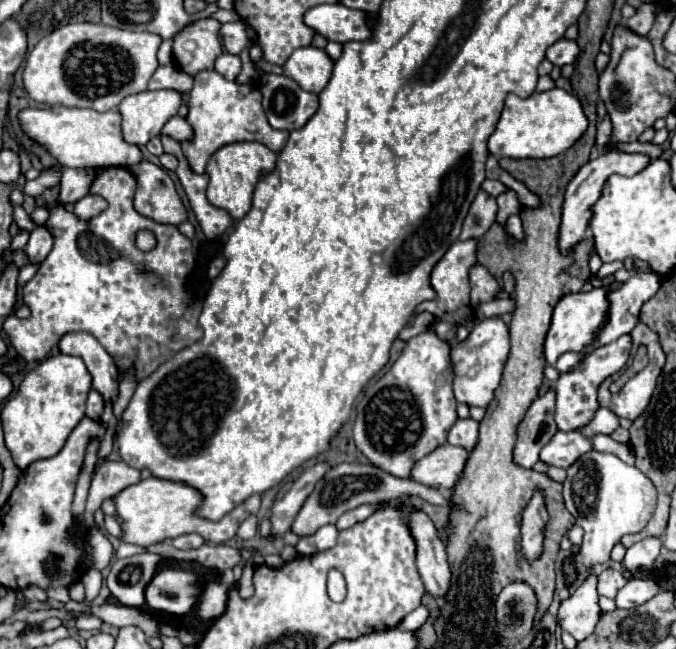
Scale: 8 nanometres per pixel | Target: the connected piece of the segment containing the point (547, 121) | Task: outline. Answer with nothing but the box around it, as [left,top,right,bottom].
[489,88,587,158]

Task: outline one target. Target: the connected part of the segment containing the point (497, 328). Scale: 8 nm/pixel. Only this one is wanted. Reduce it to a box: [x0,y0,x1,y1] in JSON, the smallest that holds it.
[451,318,509,408]

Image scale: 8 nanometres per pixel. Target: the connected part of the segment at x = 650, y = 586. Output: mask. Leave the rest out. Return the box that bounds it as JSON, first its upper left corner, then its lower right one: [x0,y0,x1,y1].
[615,580,659,608]

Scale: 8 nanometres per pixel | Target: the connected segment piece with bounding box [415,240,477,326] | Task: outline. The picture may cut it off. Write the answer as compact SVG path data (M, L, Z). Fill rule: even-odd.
M457 240L451 244L451 248L445 252L445 256L433 266L431 270L431 276L429 276L429 282L431 282L431 288L435 290L437 294L437 302L425 302L421 304L415 314L421 314L421 312L431 312L435 318L439 320L445 320L449 324L455 324L455 326L461 326L465 324L473 314L459 314L459 312L469 312L471 310L471 302L469 302L469 280L467 280L467 272L471 268L471 264L477 262L477 256L475 256L475 240Z

